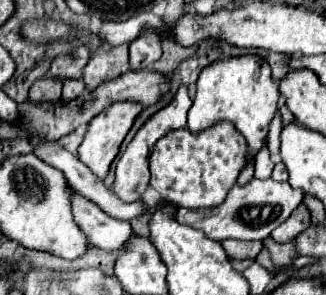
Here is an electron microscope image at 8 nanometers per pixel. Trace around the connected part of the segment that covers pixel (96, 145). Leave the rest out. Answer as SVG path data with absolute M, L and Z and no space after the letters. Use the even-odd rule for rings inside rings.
M116 101L114 105L110 105L106 109L106 113L100 113L96 115L92 121L90 121L90 127L88 127L88 133L82 141L82 145L78 147L78 159L90 167L92 173L96 173L100 179L104 179L108 175L108 169L110 169L110 163L114 161L114 157L118 155L118 149L122 145L122 141L126 139L128 131L132 129L136 117L140 115L144 107L136 101Z

